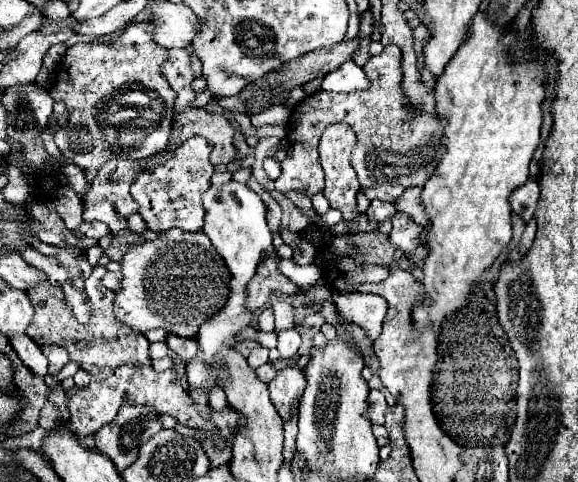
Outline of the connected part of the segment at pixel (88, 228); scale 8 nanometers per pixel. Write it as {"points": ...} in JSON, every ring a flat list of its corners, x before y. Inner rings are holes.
{"points":[[92,221,92,223,82,223,76,237,96,237,96,239,100,239,100,237,104,237,108,233,110,233,110,229,108,229,106,223]]}

